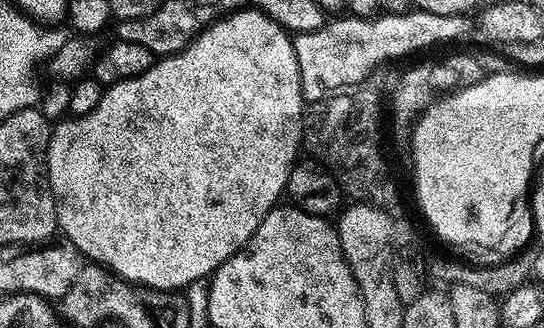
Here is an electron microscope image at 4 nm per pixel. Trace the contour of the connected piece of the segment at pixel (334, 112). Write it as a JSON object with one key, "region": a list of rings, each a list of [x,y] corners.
{"region":[[[382,64],[369,75],[349,99],[349,94],[333,94],[320,102],[311,102],[304,110],[301,125],[303,148],[313,160],[330,170],[336,181],[347,194],[369,201],[388,212],[397,211],[402,205],[402,197],[395,181],[390,177],[390,169],[382,151],[380,117],[382,103],[399,76],[399,68]]]}

